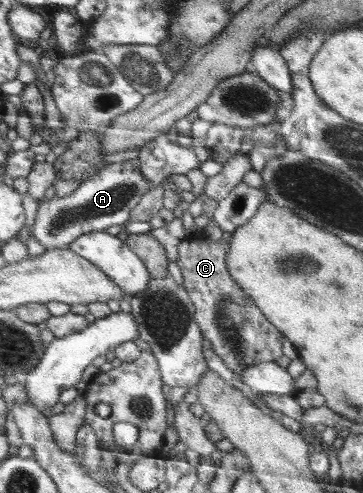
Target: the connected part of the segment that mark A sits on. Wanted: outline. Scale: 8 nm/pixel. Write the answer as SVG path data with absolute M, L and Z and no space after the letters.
M136 159L106 164L102 171L92 174L88 181L80 184L67 197L57 197L51 191L37 202L37 213L32 236L46 250L68 248L78 237L94 231L103 231L114 225L128 223L130 212L140 202L142 196L154 187L142 177Z

